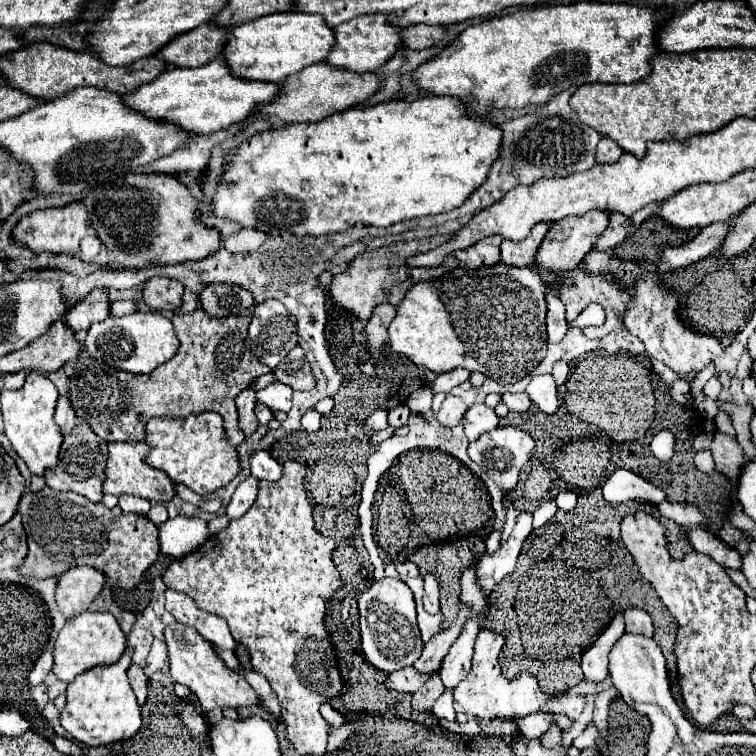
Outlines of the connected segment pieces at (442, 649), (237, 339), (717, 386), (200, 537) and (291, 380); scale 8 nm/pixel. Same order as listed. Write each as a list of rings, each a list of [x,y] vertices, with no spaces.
[[[458,600],[458,616],[456,616],[454,624],[450,628],[442,630],[440,634],[432,636],[430,642],[426,642],[422,656],[414,662],[414,668],[420,674],[428,674],[428,672],[440,670],[444,656],[448,654],[450,646],[458,640],[458,636],[460,636],[460,632],[462,632],[462,628],[464,628],[464,624],[466,624],[466,620],[468,620],[470,614],[472,614],[472,610],[468,608],[468,604],[462,602],[462,600]]]
[[[202,308],[192,314],[176,314],[172,324],[180,340],[178,352],[144,376],[116,370],[82,354],[70,376],[70,402],[76,416],[84,418],[106,442],[144,442],[144,430],[150,418],[186,418],[212,410],[224,418],[230,442],[240,444],[244,434],[238,430],[234,398],[256,382],[256,378],[268,374],[268,366],[248,350],[248,346],[252,346],[248,336],[250,320],[250,316],[212,318]]]
[[[714,376],[714,378],[710,378],[705,386],[703,387],[703,391],[706,392],[706,396],[713,400],[716,400],[718,396],[720,396],[720,392],[722,392],[722,384],[720,384],[720,380]]]
[[[176,516],[166,520],[160,528],[160,550],[166,556],[186,556],[206,542],[208,522],[198,516]]]
[[[300,346],[292,348],[284,362],[278,364],[274,370],[274,378],[282,384],[292,386],[292,390],[312,390],[314,378],[310,374],[310,364],[306,362],[304,350]]]

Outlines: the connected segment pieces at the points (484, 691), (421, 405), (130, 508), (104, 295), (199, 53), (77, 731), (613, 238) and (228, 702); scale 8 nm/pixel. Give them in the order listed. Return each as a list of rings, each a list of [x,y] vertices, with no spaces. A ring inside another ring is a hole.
[[[480,630],[474,642],[474,656],[472,656],[472,670],[460,686],[454,688],[454,702],[458,706],[476,718],[506,718],[512,720],[516,716],[528,716],[538,712],[550,702],[550,696],[546,696],[538,685],[538,680],[528,672],[519,673],[514,679],[506,680],[498,666],[498,654],[504,646],[504,638],[490,630]]]
[[[420,388],[416,392],[412,392],[412,396],[408,398],[406,406],[414,412],[414,414],[424,414],[430,410],[432,406],[432,390],[430,388]]]
[[[122,496],[120,504],[118,504],[124,512],[134,512],[134,514],[148,514],[150,510],[150,502],[138,496]]]
[[[96,288],[82,302],[78,302],[76,306],[72,306],[68,310],[68,314],[64,316],[64,320],[76,332],[88,330],[90,324],[102,322],[102,320],[108,318],[110,304],[112,302],[108,298],[108,292],[104,288]]]
[[[202,24],[192,32],[176,36],[168,42],[156,56],[174,68],[196,68],[220,56],[220,46],[224,46],[224,34],[228,30],[216,30],[216,26]]]
[[[132,648],[124,652],[124,658],[116,662],[116,666],[100,666],[100,670],[80,674],[80,678],[68,684],[66,706],[60,712],[60,724],[76,742],[96,748],[118,740],[126,740],[138,732],[140,706],[136,704],[136,696],[126,676],[130,662],[132,662]]]
[[[612,212],[610,224],[608,224],[608,228],[604,230],[604,234],[598,238],[594,250],[610,250],[610,248],[614,248],[616,244],[620,244],[620,242],[626,238],[626,234],[630,232],[630,228],[632,228],[630,216]]]
[[[170,624],[164,632],[166,644],[168,644],[168,656],[170,656],[170,674],[176,682],[186,684],[194,696],[200,700],[204,712],[210,712],[214,708],[248,708],[248,706],[260,706],[260,696],[252,690],[252,686],[234,670],[226,668],[224,662],[212,652],[212,644],[204,642],[196,630],[190,626],[182,626],[176,634],[174,624]]]

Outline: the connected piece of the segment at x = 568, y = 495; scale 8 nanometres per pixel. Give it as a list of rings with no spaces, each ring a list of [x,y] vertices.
[[[560,492],[556,496],[556,506],[562,510],[572,510],[578,502],[578,494],[576,492]]]

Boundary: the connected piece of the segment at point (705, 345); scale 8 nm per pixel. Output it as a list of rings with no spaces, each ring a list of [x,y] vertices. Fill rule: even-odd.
[[[634,260],[640,262],[642,268],[648,268],[646,276],[636,280],[628,294],[632,296],[632,302],[626,306],[624,312],[624,326],[630,334],[638,336],[650,358],[656,358],[670,366],[678,374],[688,374],[688,372],[700,372],[708,362],[716,360],[724,350],[716,338],[710,334],[702,334],[698,330],[688,328],[688,324],[678,316],[678,294],[666,290],[660,278],[656,278],[656,262],[650,260]]]

